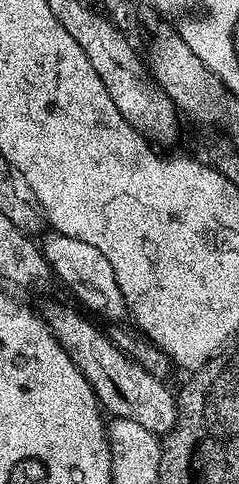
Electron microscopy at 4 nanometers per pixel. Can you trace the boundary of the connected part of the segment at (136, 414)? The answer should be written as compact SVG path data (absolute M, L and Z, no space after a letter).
M50 305L42 311L42 318L53 337L72 359L73 365L88 380L99 405L113 418L131 419L145 430L155 433L155 436L169 433L178 418L175 392L166 389L166 383L161 378L149 373L130 357L124 356L104 331L102 333L96 329L84 317L85 314L78 313L72 313L62 305Z

